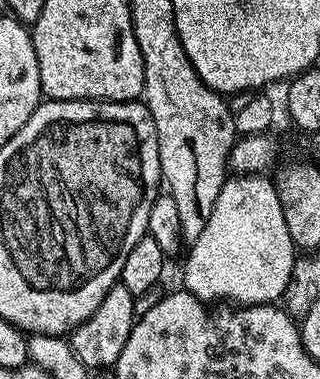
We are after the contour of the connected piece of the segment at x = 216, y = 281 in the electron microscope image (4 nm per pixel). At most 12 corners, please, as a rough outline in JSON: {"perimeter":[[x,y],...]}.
{"perimeter":[[229,176],[191,242],[205,303],[283,298],[298,253],[273,178]]}

